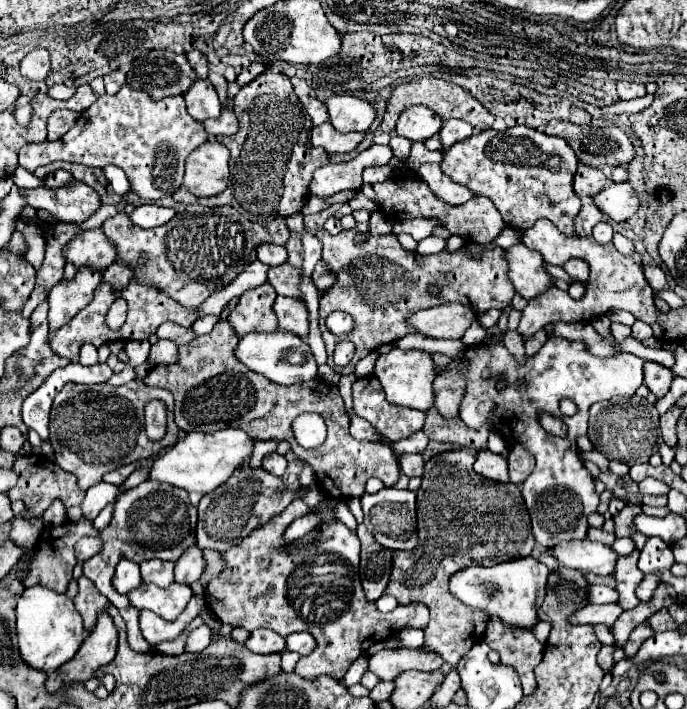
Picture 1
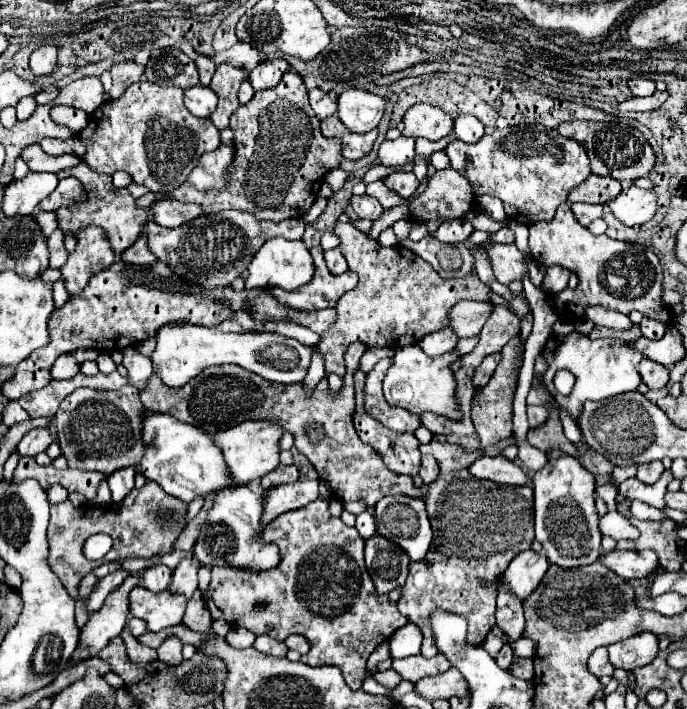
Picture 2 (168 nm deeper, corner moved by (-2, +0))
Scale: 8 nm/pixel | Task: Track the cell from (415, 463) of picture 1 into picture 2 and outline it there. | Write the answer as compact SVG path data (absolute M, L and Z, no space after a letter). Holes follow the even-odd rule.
M422 455L422 465L420 465L418 475L422 477L422 481L426 485L432 483L438 477L438 463L436 463L436 459L432 455Z

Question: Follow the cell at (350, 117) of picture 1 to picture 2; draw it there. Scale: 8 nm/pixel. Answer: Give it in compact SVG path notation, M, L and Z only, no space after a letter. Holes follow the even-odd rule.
M348 89L338 97L338 117L352 133L376 129L384 113L384 99L360 89Z

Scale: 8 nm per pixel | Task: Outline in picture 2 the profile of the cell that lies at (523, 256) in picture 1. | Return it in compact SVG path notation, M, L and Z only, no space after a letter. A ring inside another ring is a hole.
M490 245L488 255L492 259L494 275L500 283L510 285L512 281L524 279L524 255L516 249L516 245Z

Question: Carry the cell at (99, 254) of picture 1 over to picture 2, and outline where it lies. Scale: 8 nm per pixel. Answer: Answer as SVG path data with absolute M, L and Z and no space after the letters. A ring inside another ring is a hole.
M78 163L76 167L70 167L70 169L62 169L56 173L60 179L62 177L76 177L82 181L82 185L86 187L88 191L88 201L80 203L80 205L74 205L74 207L68 207L68 209L58 209L54 211L56 213L56 221L58 221L58 227L64 231L64 233L72 233L72 235L78 235L78 231L82 231L84 227L90 227L90 225L96 225L96 227L102 227L104 233L106 233L106 239L110 241L112 245L112 251L114 253L122 253L126 251L134 241L136 237L140 235L142 231L142 223L148 223L152 219L152 213L148 209L140 209L134 205L134 197L126 191L126 189L116 189L112 185L112 177L110 175L100 175L100 173L94 173L88 169L86 163Z

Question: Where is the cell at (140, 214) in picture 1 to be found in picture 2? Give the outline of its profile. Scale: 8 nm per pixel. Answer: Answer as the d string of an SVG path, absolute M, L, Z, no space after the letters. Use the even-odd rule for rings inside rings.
M168 199L168 201L152 203L152 215L154 215L152 221L162 227L178 227L202 215L202 207L198 207L196 203L180 203Z

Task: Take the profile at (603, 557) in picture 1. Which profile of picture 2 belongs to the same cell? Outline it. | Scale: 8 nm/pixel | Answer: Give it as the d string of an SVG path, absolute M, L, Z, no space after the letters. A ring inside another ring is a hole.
M610 551L598 557L600 563L606 563L610 571L614 571L622 579L644 579L658 567L658 559L654 551Z

